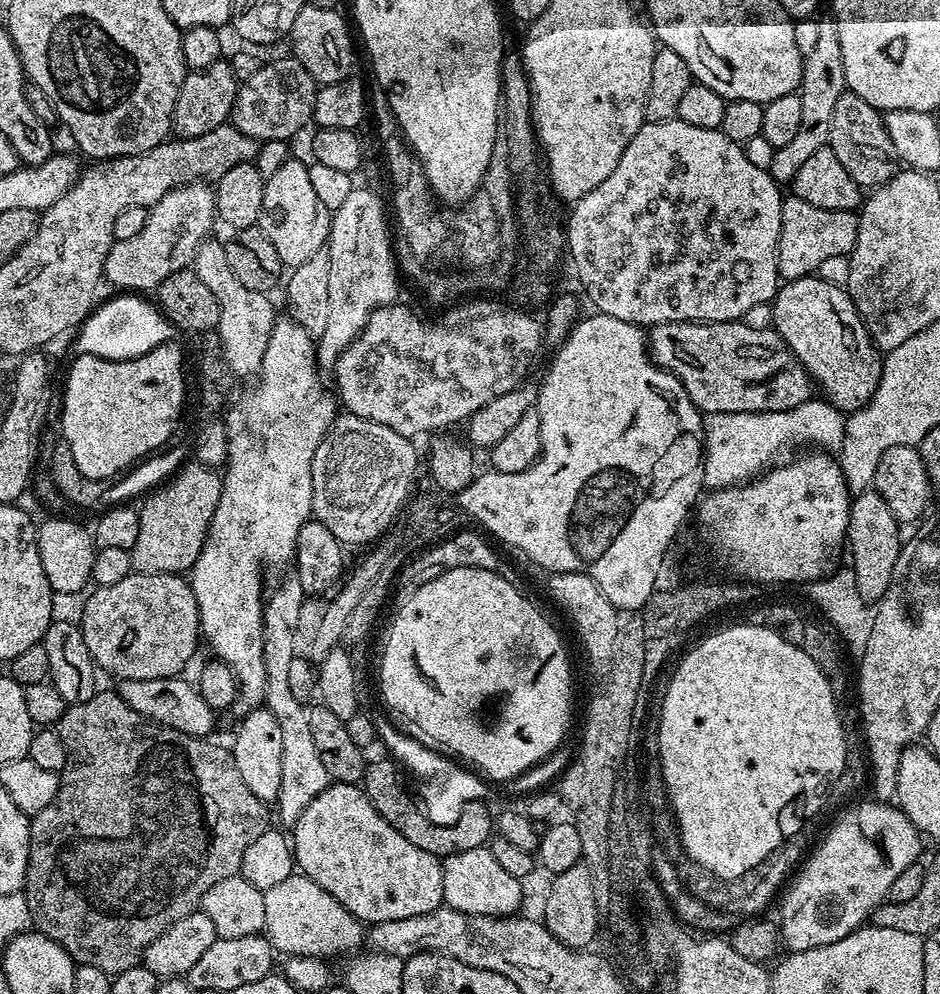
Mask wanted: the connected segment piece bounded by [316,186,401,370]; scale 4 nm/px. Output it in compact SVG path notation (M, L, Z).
M353 187L352 193L338 206L338 210L332 213L332 228L328 232L326 251L330 258L330 314L326 321L326 330L318 338L316 348L316 363L321 369L335 369L338 358L350 346L350 342L356 340L356 336L366 326L370 314L376 308L382 308L385 304L397 303L400 292L400 280L394 240L388 236L388 220L384 217L384 204L368 188Z

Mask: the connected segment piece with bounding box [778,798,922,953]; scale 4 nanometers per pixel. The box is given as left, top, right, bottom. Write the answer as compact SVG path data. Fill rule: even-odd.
M869 798L865 804L853 803L839 814L841 816L833 822L832 829L824 836L824 841L812 853L810 851L807 853L806 859L783 889L785 892L780 900L778 931L782 937L783 947L788 947L789 953L814 950L818 946L830 946L830 942L838 942L855 932L869 919L873 909L887 901L894 878L898 878L898 874L902 874L906 866L921 859L920 831L912 825L910 818L906 818L906 814L901 812L899 807Z

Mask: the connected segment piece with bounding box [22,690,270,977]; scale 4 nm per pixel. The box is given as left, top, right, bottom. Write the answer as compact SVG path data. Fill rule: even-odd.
M98 690L94 698L86 702L67 705L58 725L62 742L68 751L67 771L72 772L72 788L76 792L92 792L92 796L76 796L72 800L72 824L76 828L38 828L33 827L29 834L29 864L22 895L26 898L28 909L32 915L35 931L49 936L58 942L70 954L76 964L98 966L107 976L117 976L122 970L130 970L141 963L146 946L166 931L174 922L186 918L197 911L200 900L218 882L237 875L242 866L242 854L246 854L246 846L258 838L258 834L269 831L268 812L265 801L259 800L242 782L242 774L238 774L238 766L234 762L231 751L227 747L219 748L211 744L211 739L187 736L173 728L163 728L153 720L146 719L138 710L130 710L126 702L122 702L119 691L104 692Z

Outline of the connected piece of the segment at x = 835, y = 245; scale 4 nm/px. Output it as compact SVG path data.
M795 194L784 196L782 202L782 230L780 245L776 251L781 281L797 280L813 275L827 260L847 257L858 238L859 215L855 211L822 210L822 206L810 206Z

